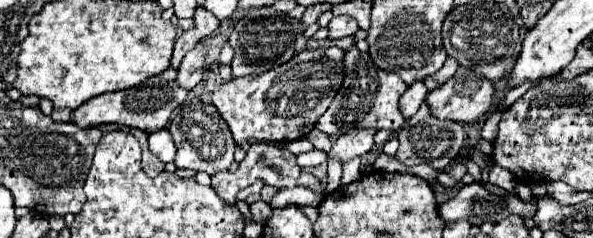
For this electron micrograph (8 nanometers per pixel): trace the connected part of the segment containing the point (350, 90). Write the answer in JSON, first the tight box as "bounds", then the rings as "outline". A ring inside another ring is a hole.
{"bounds":[316,46,408,138],"outline":[[[352,46],[344,54],[344,82],[342,88],[336,92],[334,100],[330,102],[328,110],[318,118],[316,128],[330,138],[338,138],[354,128],[388,128],[398,130],[404,126],[404,116],[398,110],[398,98],[408,88],[402,78],[394,72],[384,72],[374,66],[372,58],[366,52],[360,52],[356,46]]]}

